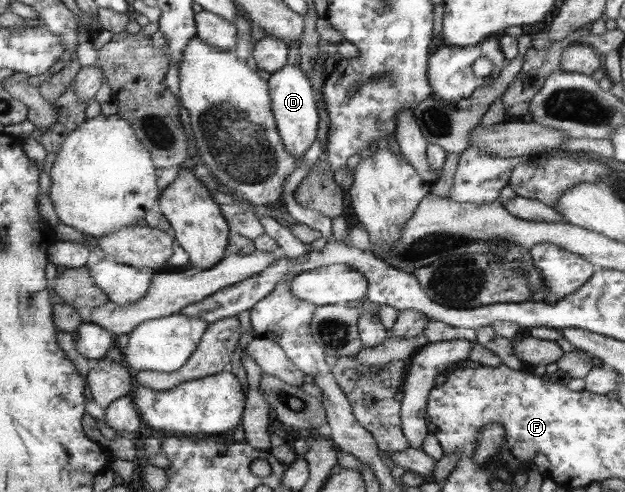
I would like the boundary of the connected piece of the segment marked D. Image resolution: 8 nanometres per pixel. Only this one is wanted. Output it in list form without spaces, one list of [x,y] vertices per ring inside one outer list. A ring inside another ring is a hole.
[[[286,65],[281,72],[272,74],[268,79],[268,85],[273,99],[273,113],[276,115],[278,131],[284,139],[285,148],[294,157],[301,159],[317,138],[318,121],[320,121],[310,79],[302,73],[299,66]]]

